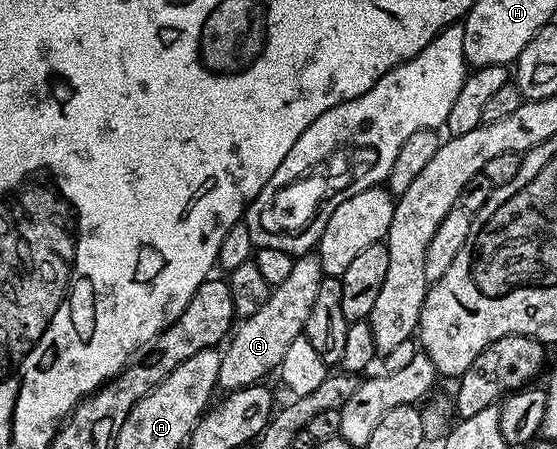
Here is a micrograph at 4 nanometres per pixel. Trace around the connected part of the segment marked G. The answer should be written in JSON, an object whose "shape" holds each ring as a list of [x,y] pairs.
{"shape":[[[306,252],[300,255],[294,261],[287,280],[270,289],[267,304],[263,304],[263,308],[259,308],[255,316],[242,318],[236,323],[219,364],[217,384],[222,391],[232,392],[258,385],[264,379],[261,378],[264,374],[269,374],[272,370],[274,373],[280,367],[291,340],[304,335],[307,316],[311,316],[311,308],[315,308],[315,296],[319,296],[322,277],[321,262],[316,253]]]}

